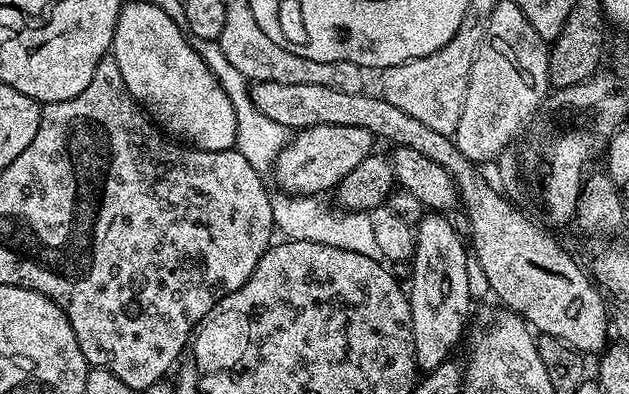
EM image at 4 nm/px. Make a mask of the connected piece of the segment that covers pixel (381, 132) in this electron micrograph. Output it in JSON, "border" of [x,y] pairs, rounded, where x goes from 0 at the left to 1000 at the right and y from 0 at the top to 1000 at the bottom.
{"border":[[[415,203],[405,206],[401,213],[401,246],[404,249],[404,269],[410,269],[410,279],[417,279],[417,289],[423,289],[423,299],[429,299],[434,310],[444,310],[448,320],[455,320],[459,330],[475,330],[480,325],[491,325],[493,320],[576,320],[576,330],[590,335],[593,348],[603,350],[604,345],[610,355],[618,355],[623,371],[634,371],[638,376],[650,376],[652,381],[665,381],[665,391],[677,391],[677,401],[684,401],[690,411],[696,411],[696,421],[707,426],[715,444],[719,444],[719,459],[725,464],[725,485],[728,490],[730,515],[738,518],[738,528],[744,536],[744,579],[750,586],[750,619],[747,609],[747,629],[754,642],[754,660],[763,668],[763,690],[769,698],[769,711],[773,718],[782,728],[782,741],[803,772],[806,789],[809,794],[819,797],[827,805],[828,812],[838,817],[854,845],[863,848],[866,853],[879,853],[887,858],[893,868],[900,868],[906,876],[913,891],[924,898],[936,898],[935,893],[943,893],[943,898],[952,898],[960,891],[963,876],[970,863],[970,784],[960,774],[960,761],[963,764],[963,751],[959,739],[944,718],[940,698],[933,688],[928,690],[922,683],[922,670],[882,609],[878,599],[870,599],[855,571],[846,558],[838,558],[831,548],[828,530],[822,525],[816,510],[809,508],[806,497],[797,492],[787,475],[781,477],[773,459],[763,449],[763,437],[752,409],[744,406],[736,396],[736,391],[727,381],[725,358],[720,353],[714,338],[698,335],[696,330],[684,330],[684,320],[676,320],[672,310],[665,310],[665,299],[652,299],[652,289],[645,289],[641,279],[633,279],[633,269],[620,269],[620,259],[614,259],[610,246],[603,239],[593,239],[593,244],[585,244],[583,231],[571,234],[569,239],[550,239],[545,228],[529,228],[525,218],[504,218],[504,216],[485,216],[485,213],[463,213],[463,208],[417,208]]]}

